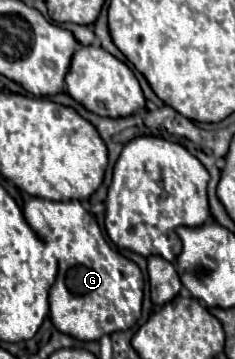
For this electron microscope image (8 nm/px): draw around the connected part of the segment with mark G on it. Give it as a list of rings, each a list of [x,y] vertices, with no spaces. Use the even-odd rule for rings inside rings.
[[[31,198],[23,212],[29,226],[45,242],[51,242],[59,262],[57,280],[49,292],[49,316],[55,328],[83,342],[131,328],[141,316],[143,274],[135,262],[109,246],[95,216],[77,200],[49,202]]]

